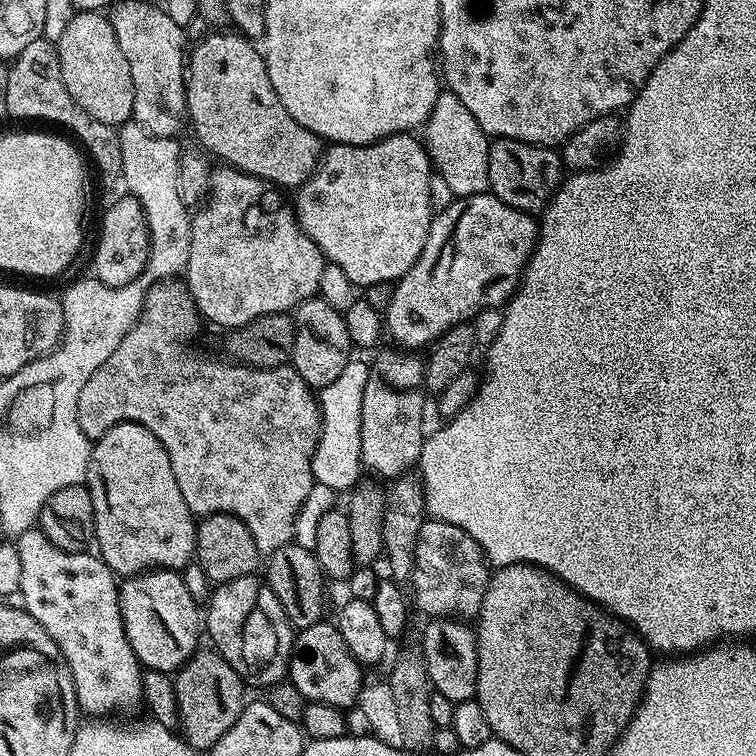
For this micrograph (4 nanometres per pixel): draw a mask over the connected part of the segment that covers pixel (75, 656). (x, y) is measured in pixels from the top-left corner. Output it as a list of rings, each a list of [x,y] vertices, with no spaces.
[[[33,526],[14,540],[22,561],[22,586],[18,596],[28,612],[54,638],[76,687],[81,713],[104,718],[124,712],[142,700],[142,665],[122,626],[117,577],[99,555],[91,551],[67,552],[50,542]]]

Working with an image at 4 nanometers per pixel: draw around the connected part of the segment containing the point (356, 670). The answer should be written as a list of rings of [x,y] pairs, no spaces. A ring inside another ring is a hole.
[[[321,622],[309,628],[299,629],[292,642],[292,661],[288,663],[290,683],[301,692],[305,701],[314,704],[329,704],[341,710],[348,710],[357,703],[360,696],[360,672],[362,666],[346,650],[342,634],[335,623]]]

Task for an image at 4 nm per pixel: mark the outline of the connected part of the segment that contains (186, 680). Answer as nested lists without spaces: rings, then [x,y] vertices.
[[[196,651],[174,676],[180,715],[178,732],[184,743],[200,754],[213,748],[218,738],[222,738],[222,734],[226,734],[226,730],[238,722],[246,703],[246,685],[234,666],[230,666],[230,662],[226,662],[226,658],[222,658],[219,652],[204,651]]]

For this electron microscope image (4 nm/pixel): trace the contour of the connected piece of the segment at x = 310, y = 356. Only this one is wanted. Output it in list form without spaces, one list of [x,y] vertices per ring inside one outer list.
[[[313,298],[304,300],[294,309],[296,333],[294,334],[294,350],[290,361],[308,387],[321,390],[334,382],[344,370],[353,355],[354,347],[346,330],[344,313],[334,310],[330,302]]]

